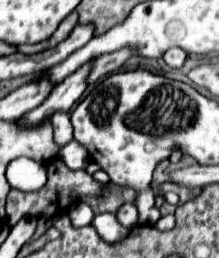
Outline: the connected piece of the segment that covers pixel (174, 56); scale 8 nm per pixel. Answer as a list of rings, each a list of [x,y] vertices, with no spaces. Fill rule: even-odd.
[[[168,49],[166,53],[164,53],[164,61],[170,65],[170,67],[174,67],[174,69],[180,69],[182,65],[184,65],[184,59],[186,59],[186,51],[182,51],[182,49]]]

